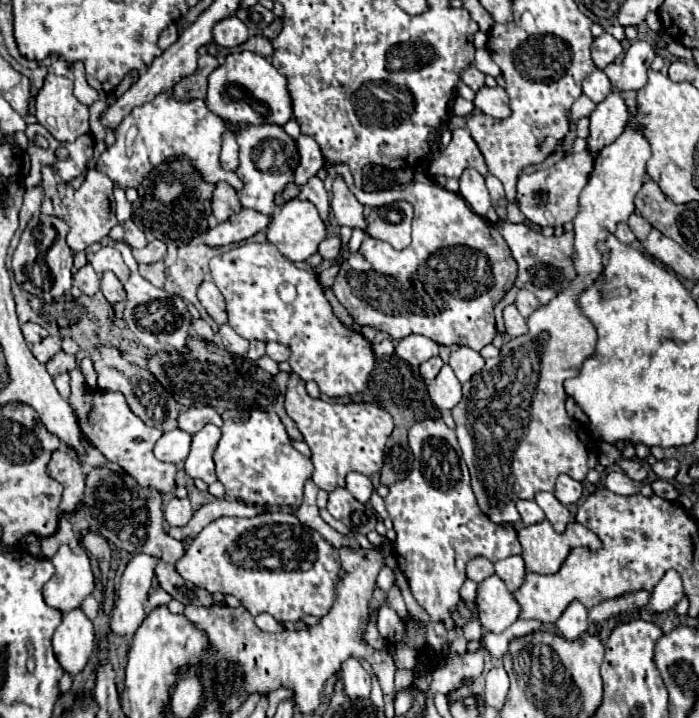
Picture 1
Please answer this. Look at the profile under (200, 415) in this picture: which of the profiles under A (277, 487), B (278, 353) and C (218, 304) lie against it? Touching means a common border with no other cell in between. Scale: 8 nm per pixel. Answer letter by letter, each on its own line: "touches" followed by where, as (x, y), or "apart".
A: touches (221, 418)
B: apart
C: apart

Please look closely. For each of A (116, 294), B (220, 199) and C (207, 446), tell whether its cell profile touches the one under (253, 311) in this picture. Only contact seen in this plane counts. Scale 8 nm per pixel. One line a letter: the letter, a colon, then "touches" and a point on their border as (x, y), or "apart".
A: apart
B: apart
C: apart

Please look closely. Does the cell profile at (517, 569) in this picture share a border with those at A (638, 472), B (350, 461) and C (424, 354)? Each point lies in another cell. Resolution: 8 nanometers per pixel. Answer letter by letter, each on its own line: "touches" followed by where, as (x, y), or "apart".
A: apart
B: apart
C: apart

